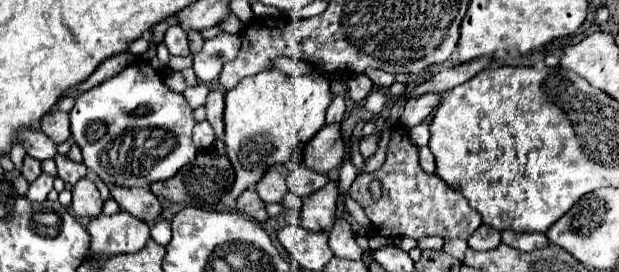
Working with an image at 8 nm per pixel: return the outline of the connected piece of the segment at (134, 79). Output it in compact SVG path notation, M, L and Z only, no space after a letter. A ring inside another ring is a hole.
M136 60L132 62L130 66L126 66L122 72L118 72L116 76L108 78L106 82L82 92L80 96L76 96L76 102L74 102L74 108L70 110L70 132L72 132L72 140L80 146L82 150L82 162L86 164L88 170L92 170L104 184L112 184L112 186L126 186L126 188L148 188L152 182L160 182L160 180L168 180L172 178L184 164L192 162L194 156L196 156L196 146L192 146L192 126L196 124L196 120L192 118L192 108L188 106L188 102L184 100L182 94L178 92L172 92L166 84L164 84L164 78L154 70L150 68L146 62L142 60Z

